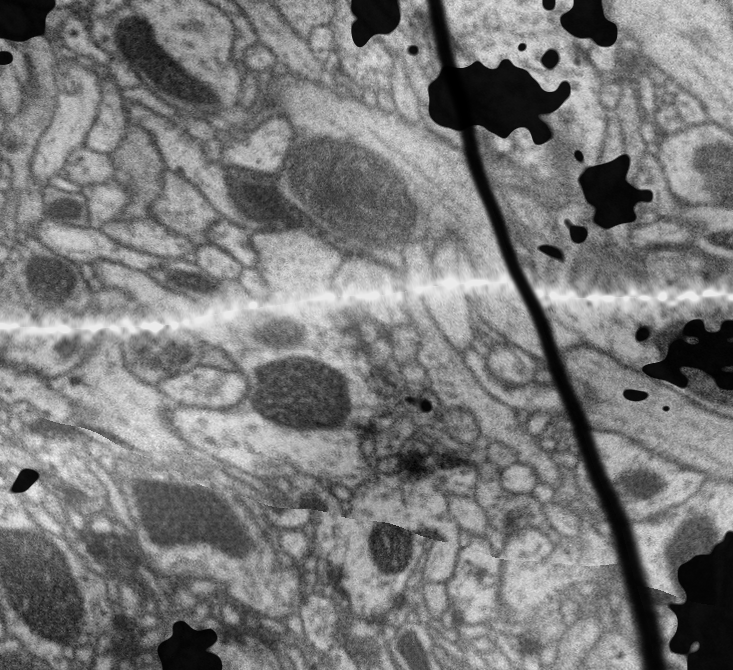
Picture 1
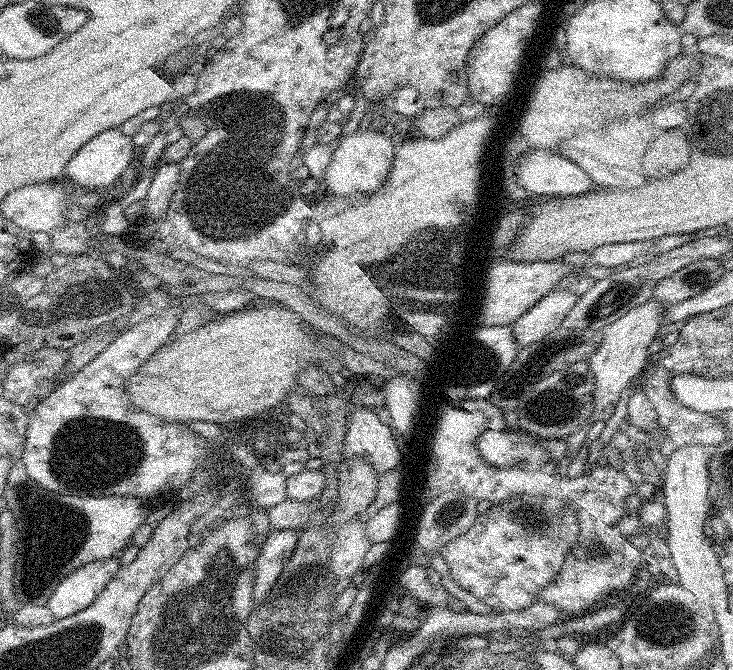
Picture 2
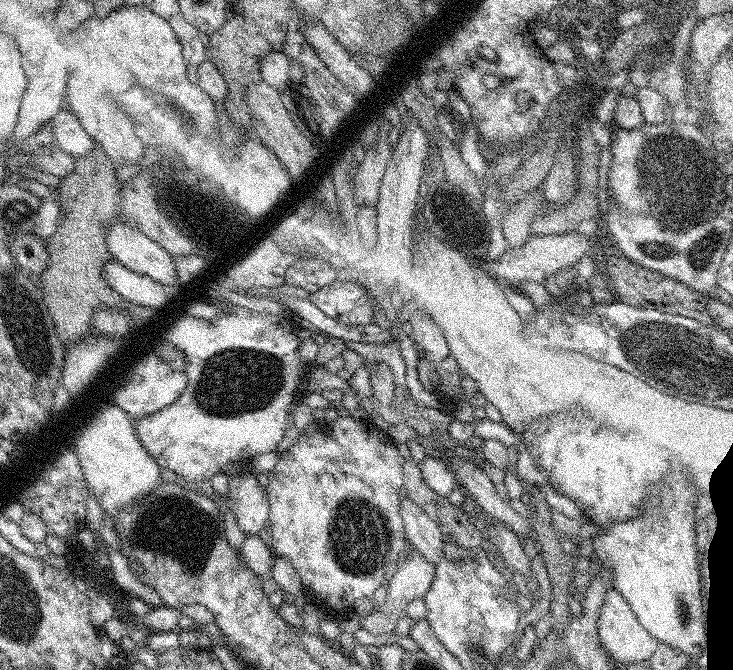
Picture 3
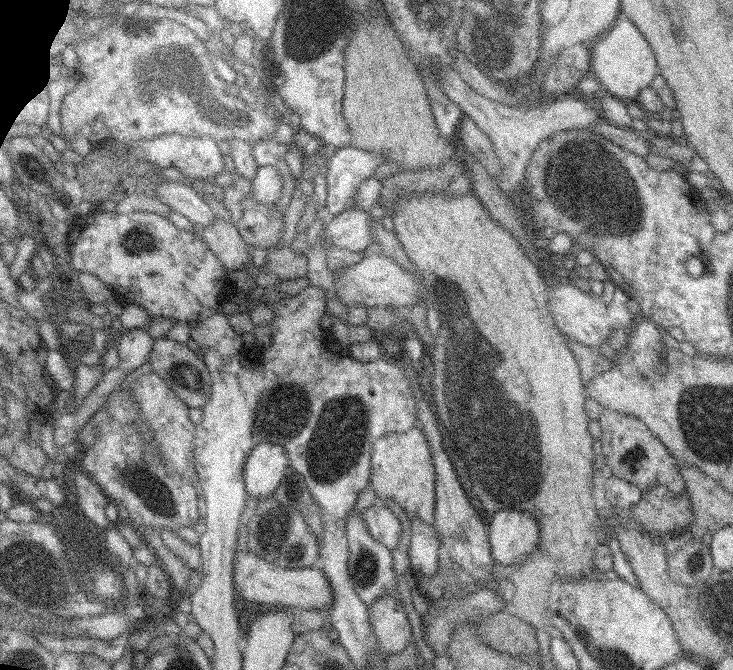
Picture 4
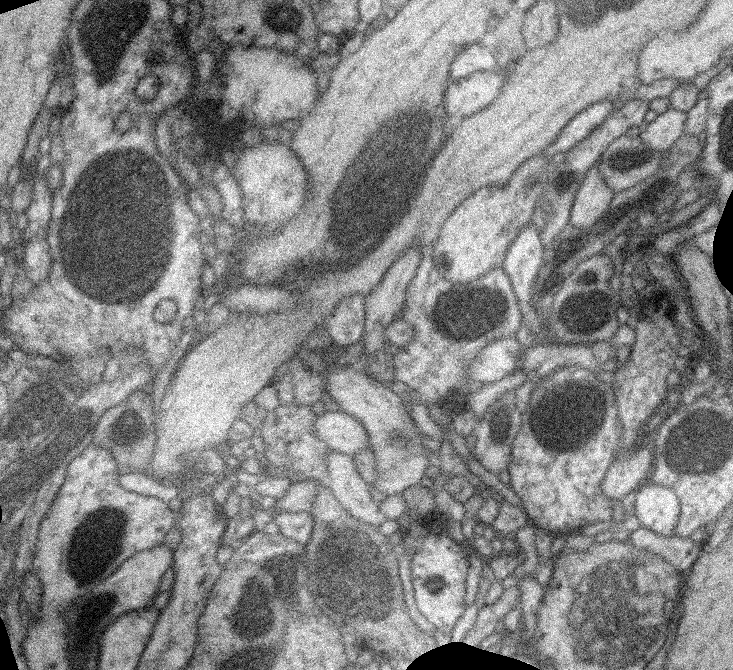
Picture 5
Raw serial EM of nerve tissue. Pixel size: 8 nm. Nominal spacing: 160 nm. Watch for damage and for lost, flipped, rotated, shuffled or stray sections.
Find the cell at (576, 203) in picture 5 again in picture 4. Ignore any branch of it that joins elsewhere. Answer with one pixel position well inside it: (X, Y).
(257, 582)

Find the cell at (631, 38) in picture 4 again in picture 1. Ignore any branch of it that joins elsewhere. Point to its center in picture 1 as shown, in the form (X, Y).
(705, 165)

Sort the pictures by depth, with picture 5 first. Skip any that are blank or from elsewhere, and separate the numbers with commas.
5, 2, 4, 1, 3

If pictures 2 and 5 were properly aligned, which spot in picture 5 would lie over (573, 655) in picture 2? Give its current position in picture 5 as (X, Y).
(635, 519)

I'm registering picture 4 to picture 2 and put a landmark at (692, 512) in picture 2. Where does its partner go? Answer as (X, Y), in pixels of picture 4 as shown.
(155, 643)

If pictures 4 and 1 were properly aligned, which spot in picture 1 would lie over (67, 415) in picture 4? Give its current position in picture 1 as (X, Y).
(209, 594)

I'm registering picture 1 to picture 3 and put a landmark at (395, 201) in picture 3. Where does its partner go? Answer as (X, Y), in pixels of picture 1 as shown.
(466, 193)

